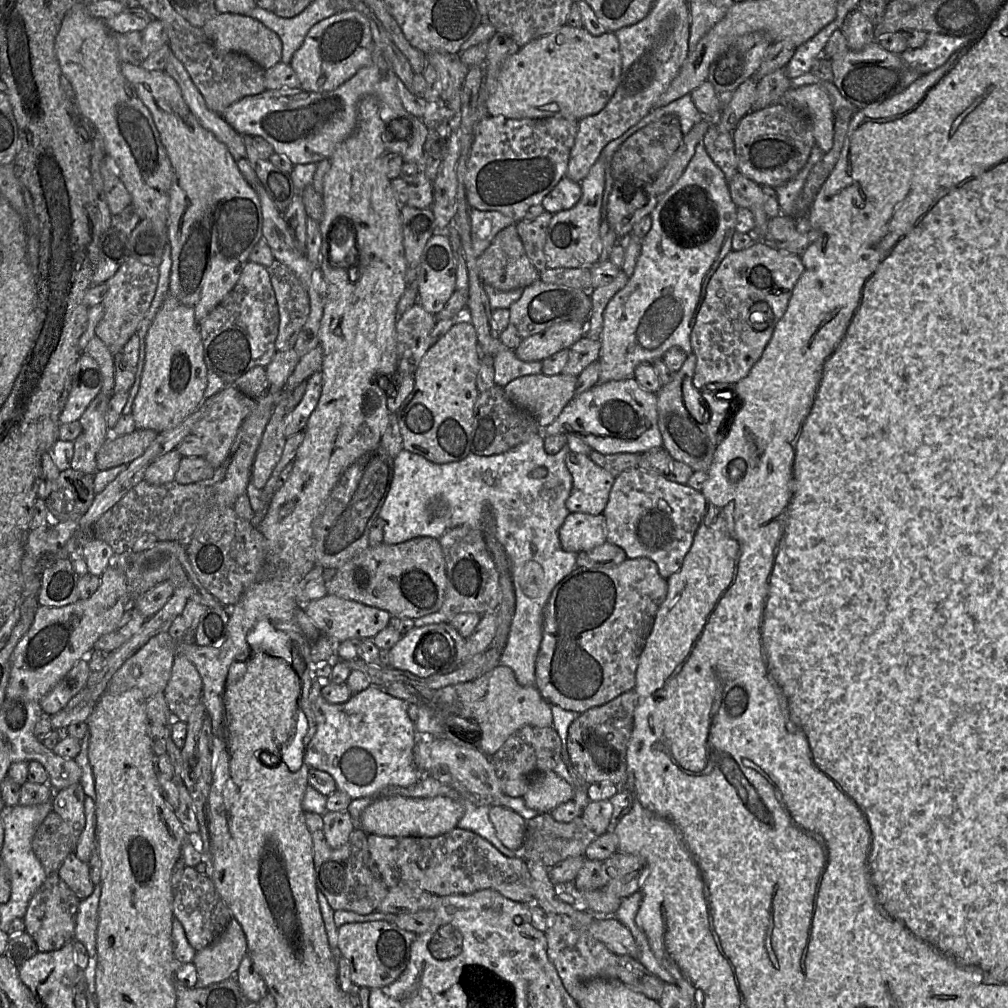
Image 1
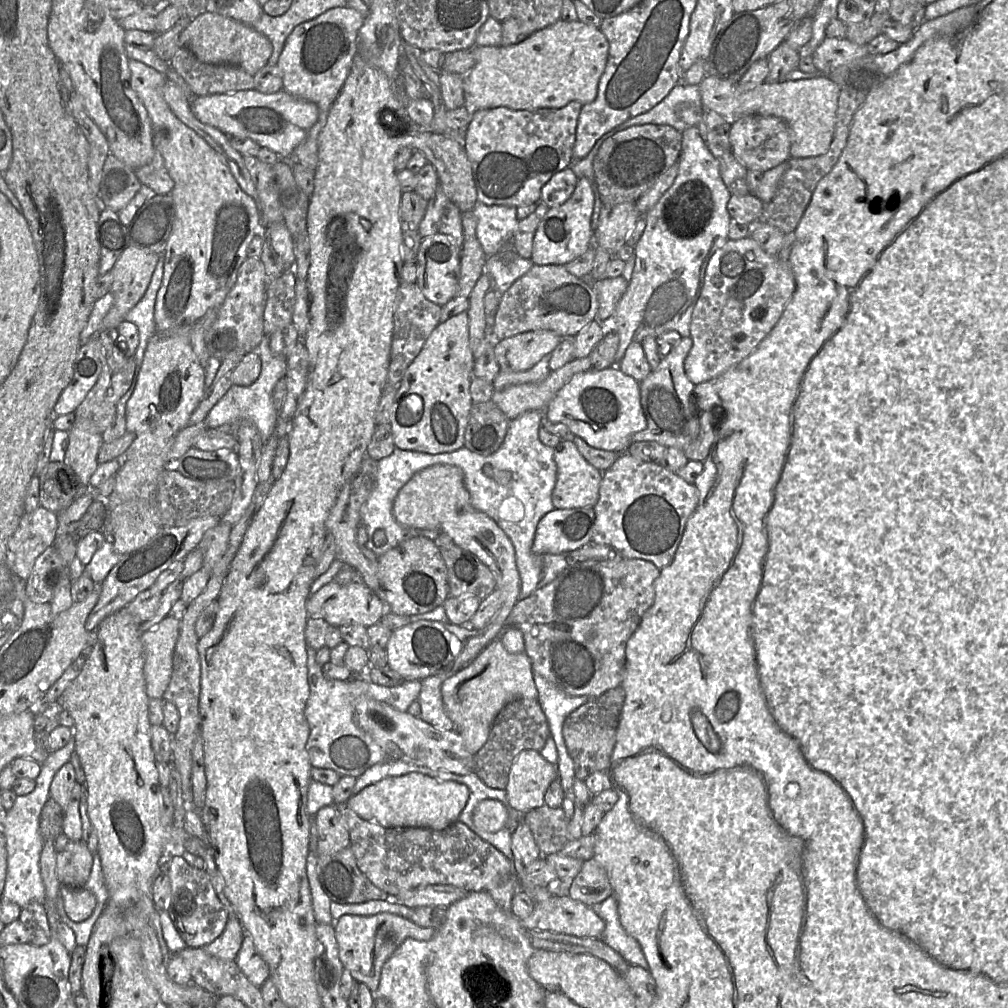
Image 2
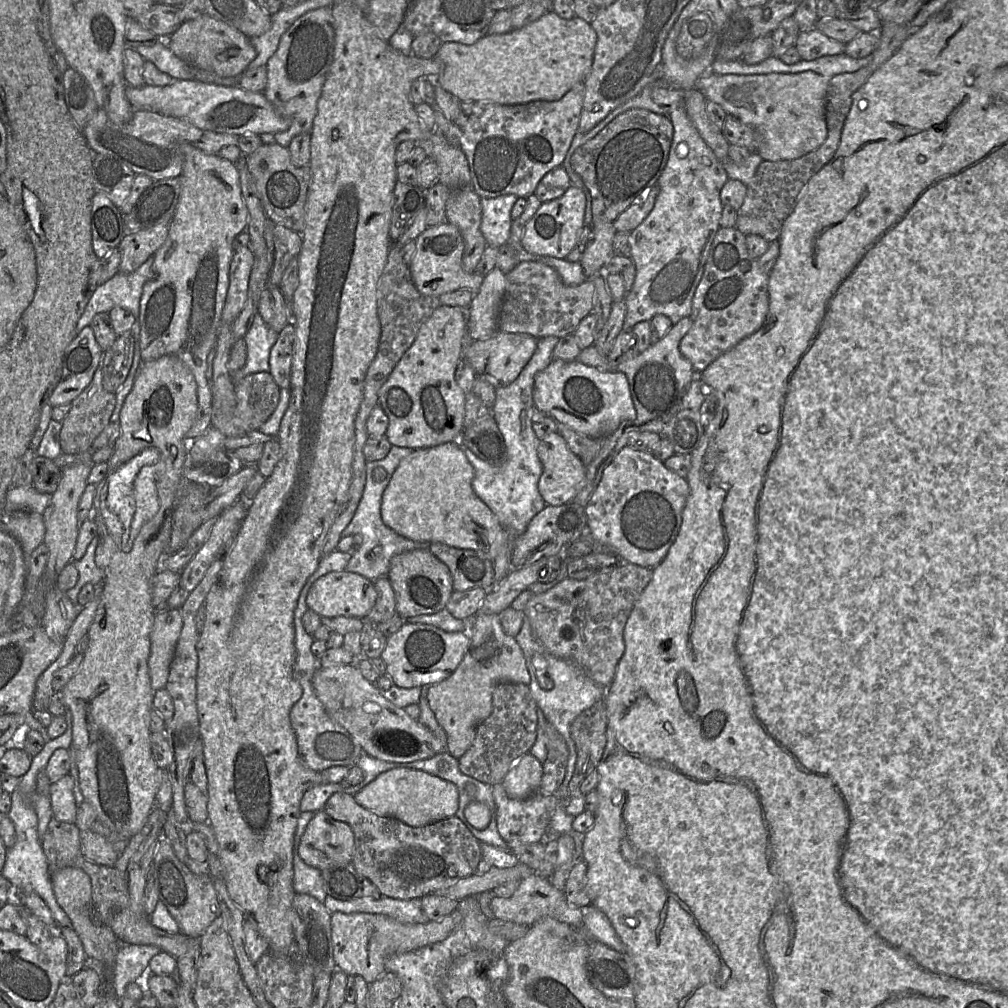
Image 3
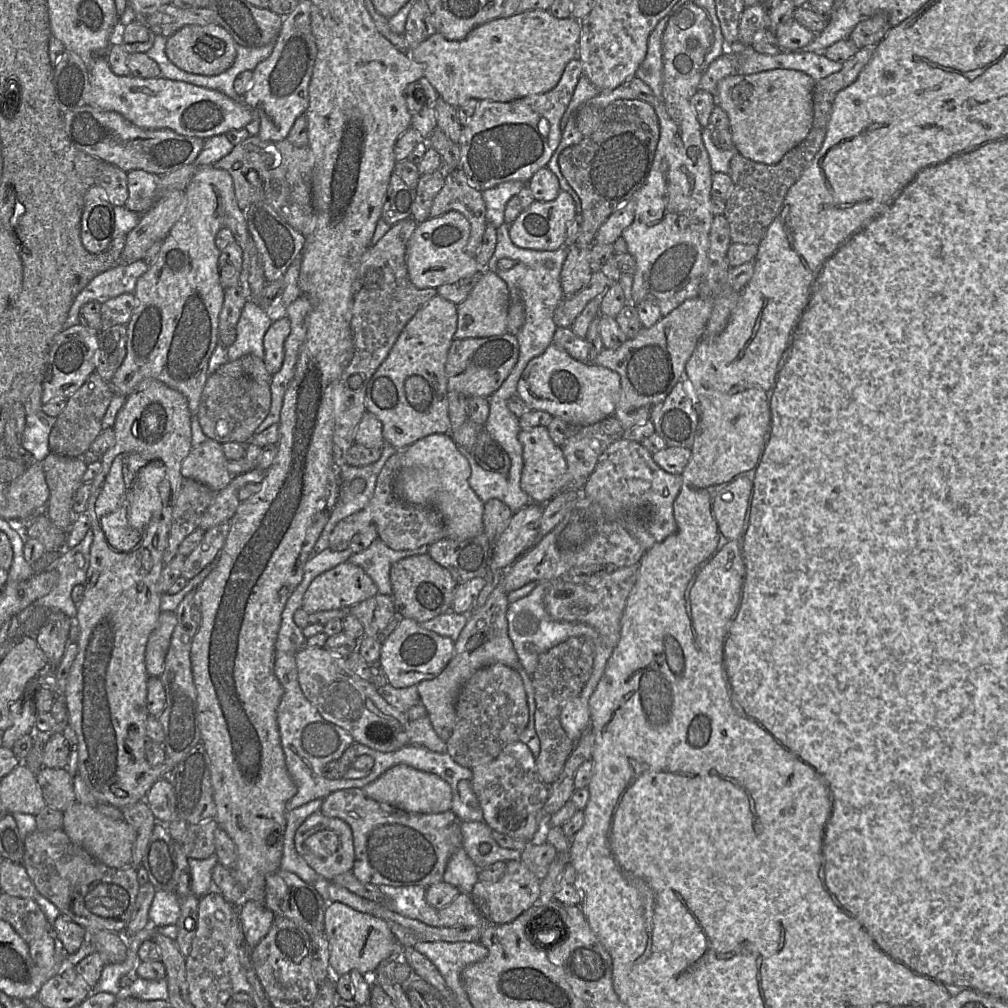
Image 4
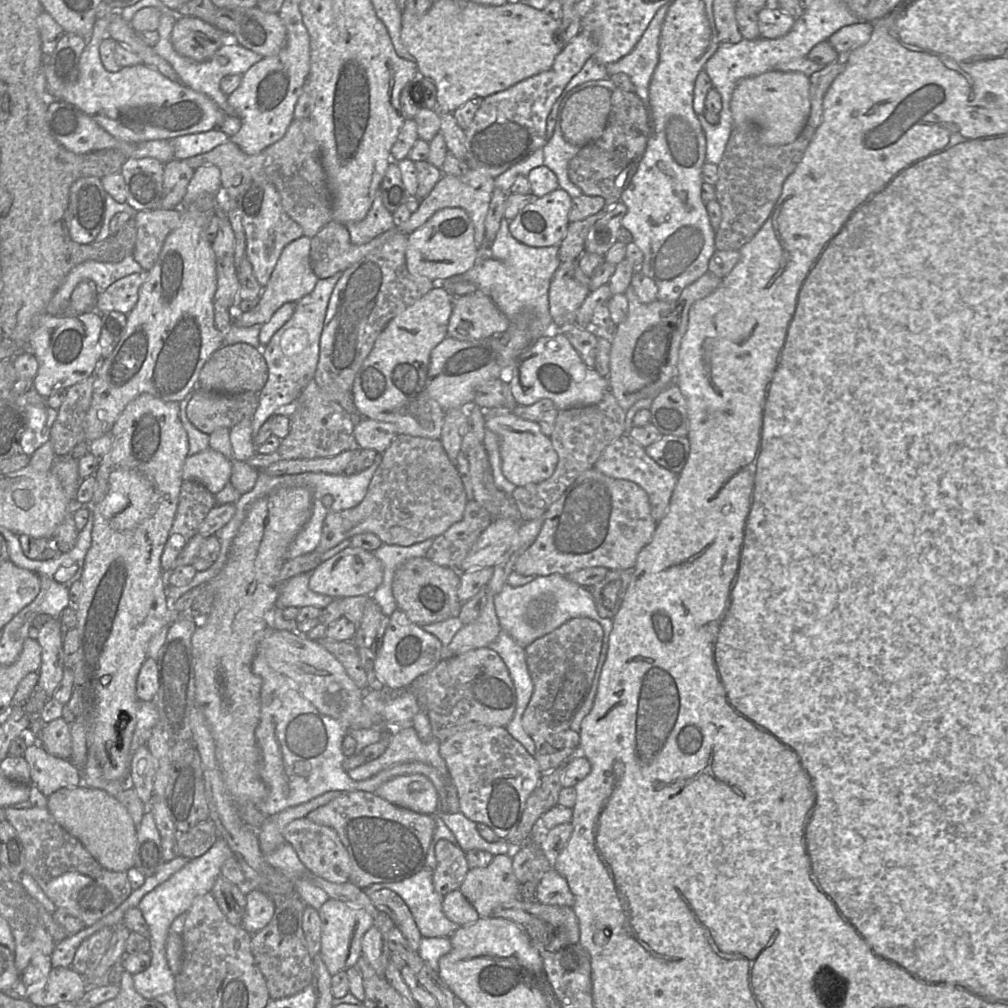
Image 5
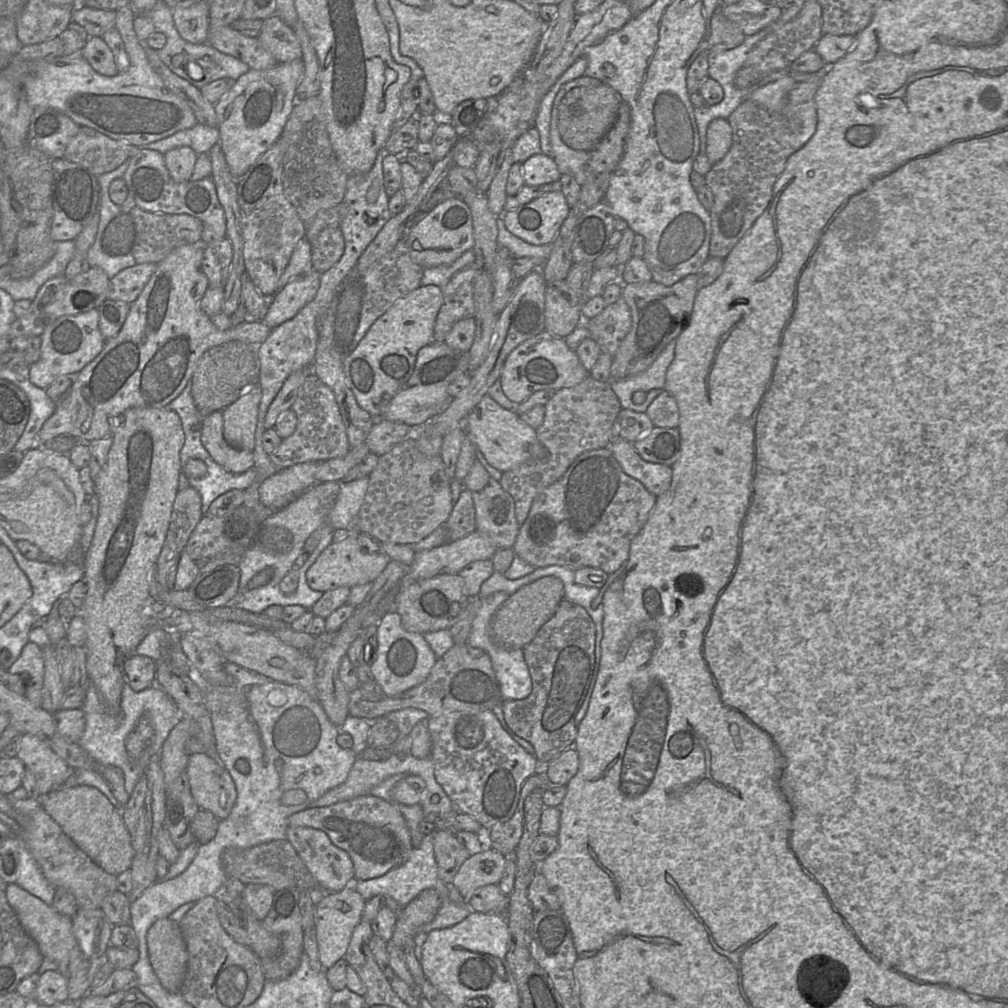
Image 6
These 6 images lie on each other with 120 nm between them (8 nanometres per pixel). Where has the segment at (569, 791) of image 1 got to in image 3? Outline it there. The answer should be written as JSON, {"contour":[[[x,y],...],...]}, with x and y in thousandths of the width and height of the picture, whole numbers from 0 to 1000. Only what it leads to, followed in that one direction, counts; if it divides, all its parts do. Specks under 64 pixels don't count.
{"contour":[[[523,746],[507,760],[497,777],[506,792],[521,793],[536,785],[538,769],[538,757]]]}

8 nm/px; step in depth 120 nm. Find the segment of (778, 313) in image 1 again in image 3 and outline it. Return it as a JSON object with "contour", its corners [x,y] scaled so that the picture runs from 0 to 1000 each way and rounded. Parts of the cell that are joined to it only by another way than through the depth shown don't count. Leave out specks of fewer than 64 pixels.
{"contour":[[[730,226],[711,229],[697,274],[687,299],[687,324],[675,339],[675,349],[695,370],[715,352],[752,328],[763,308],[763,270],[742,252],[740,234]]]}

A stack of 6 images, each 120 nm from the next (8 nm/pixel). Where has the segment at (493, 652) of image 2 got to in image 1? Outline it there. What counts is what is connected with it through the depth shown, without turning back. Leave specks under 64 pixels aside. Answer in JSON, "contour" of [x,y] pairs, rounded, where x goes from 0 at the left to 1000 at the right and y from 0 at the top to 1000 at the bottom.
{"contour":[[[494,659],[472,674],[454,678],[450,682],[454,698],[451,705],[446,706],[471,714],[476,722],[472,741],[483,750],[492,747],[511,725],[521,719],[549,721],[546,698],[530,680],[516,680],[504,661]]]}

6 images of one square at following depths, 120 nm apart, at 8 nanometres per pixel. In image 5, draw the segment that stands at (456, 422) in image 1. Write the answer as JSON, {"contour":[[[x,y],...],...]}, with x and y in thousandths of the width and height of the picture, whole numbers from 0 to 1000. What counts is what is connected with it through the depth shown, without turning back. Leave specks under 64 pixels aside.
{"contour":[[[431,284],[425,291],[392,313],[372,337],[371,343],[353,370],[348,391],[359,415],[391,422],[394,432],[402,431],[437,437],[441,408],[426,394],[424,369],[429,346],[443,333],[450,295],[439,285]]]}

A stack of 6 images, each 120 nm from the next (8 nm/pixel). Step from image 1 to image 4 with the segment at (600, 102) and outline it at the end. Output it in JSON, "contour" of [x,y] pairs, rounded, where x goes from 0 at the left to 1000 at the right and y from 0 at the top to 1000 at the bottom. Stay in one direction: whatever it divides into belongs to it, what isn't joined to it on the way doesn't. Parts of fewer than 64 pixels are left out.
{"contour":[[[526,10],[506,17],[494,17],[470,28],[458,40],[444,40],[432,33],[407,49],[408,57],[421,64],[421,75],[441,101],[456,106],[467,98],[506,101],[548,89],[561,65],[573,56],[576,22],[569,17],[552,18],[545,10]]]}

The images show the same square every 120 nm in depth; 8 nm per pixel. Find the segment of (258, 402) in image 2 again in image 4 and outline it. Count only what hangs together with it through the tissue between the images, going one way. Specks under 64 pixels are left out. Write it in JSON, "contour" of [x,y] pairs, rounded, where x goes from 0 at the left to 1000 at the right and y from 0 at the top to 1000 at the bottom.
{"contour":[[[245,296],[234,322],[234,337],[223,346],[226,358],[235,357],[242,352],[252,352],[261,356],[261,336],[270,320],[265,310],[251,297]]]}

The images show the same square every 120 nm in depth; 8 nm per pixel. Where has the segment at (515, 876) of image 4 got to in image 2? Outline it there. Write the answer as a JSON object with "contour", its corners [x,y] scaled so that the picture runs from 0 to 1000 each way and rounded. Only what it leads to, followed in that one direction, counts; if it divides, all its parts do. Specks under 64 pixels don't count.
{"contour":[[[554,888],[532,895],[527,908],[516,915],[523,923],[545,923],[589,932],[595,932],[600,921],[600,915],[585,899]]]}

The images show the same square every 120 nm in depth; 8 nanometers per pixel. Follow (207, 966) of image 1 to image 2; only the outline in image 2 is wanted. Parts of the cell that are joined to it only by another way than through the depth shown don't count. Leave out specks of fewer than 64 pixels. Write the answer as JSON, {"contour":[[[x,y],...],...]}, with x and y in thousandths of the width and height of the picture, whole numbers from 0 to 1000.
{"contour":[[[234,909],[227,910],[221,925],[200,940],[218,952],[231,953],[239,940],[243,926],[237,912]]]}

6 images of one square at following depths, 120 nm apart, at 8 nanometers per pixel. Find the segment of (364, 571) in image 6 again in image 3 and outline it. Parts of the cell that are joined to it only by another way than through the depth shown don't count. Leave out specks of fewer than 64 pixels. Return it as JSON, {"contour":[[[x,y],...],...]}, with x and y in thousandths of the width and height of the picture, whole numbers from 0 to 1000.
{"contour":[[[343,565],[327,567],[317,572],[308,583],[304,598],[308,605],[318,612],[344,611],[361,615],[374,594],[370,576]]]}

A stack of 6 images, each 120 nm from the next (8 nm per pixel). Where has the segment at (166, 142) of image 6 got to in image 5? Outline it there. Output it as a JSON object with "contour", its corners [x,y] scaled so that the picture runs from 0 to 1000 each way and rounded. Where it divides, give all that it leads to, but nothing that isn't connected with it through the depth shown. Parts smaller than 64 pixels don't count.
{"contour":[[[216,129],[187,133],[169,138],[173,148],[173,158],[187,158],[209,150],[227,140],[227,136]]]}

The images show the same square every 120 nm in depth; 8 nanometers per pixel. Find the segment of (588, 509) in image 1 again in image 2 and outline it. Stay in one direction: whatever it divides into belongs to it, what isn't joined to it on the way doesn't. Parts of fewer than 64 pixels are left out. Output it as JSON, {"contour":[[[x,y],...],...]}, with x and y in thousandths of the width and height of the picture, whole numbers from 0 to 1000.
{"contour":[[[565,437],[550,444],[553,463],[548,499],[552,505],[588,504],[594,494],[598,469],[584,460]]]}

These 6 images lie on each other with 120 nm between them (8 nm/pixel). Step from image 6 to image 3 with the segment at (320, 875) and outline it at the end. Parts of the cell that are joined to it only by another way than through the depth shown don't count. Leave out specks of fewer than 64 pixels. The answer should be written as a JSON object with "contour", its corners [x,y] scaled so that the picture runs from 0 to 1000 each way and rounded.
{"contour":[[[320,803],[313,806],[307,814],[297,836],[298,851],[309,860],[320,863],[327,858],[347,856],[351,845],[351,826],[348,820],[339,814],[327,811]]]}

